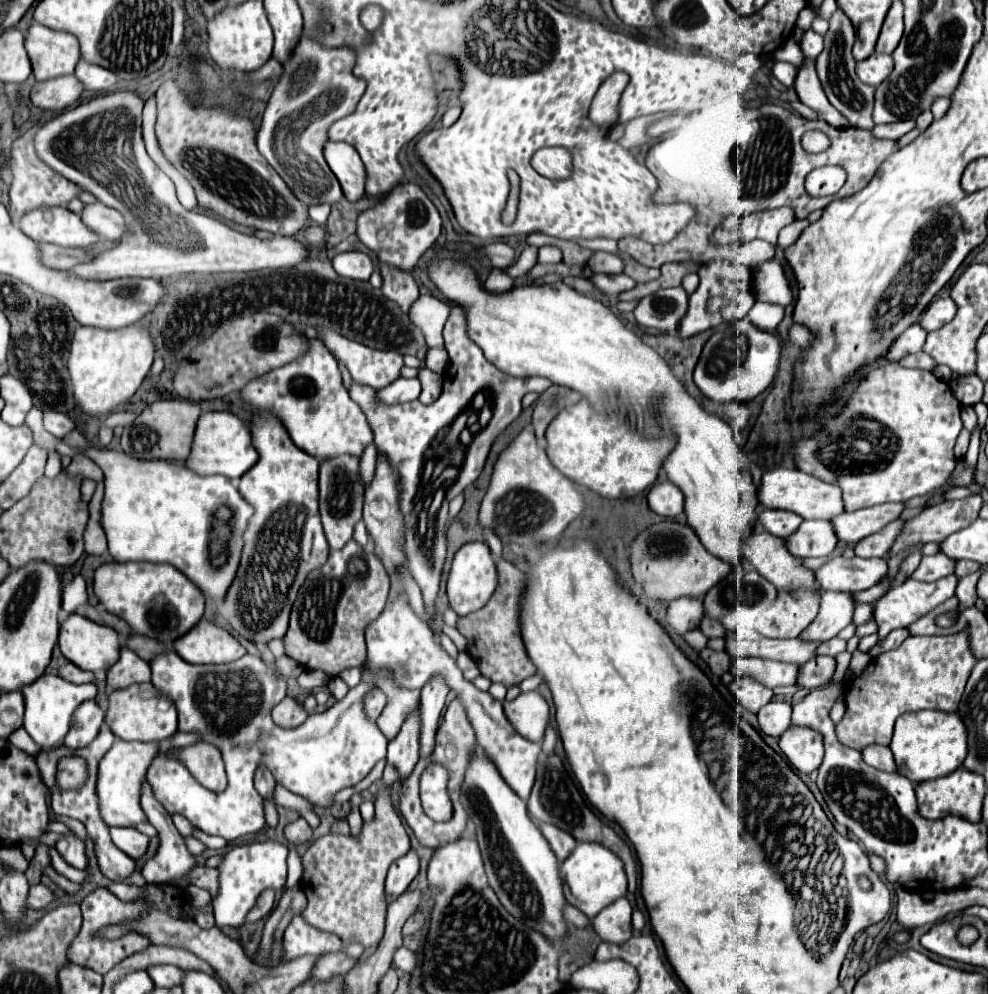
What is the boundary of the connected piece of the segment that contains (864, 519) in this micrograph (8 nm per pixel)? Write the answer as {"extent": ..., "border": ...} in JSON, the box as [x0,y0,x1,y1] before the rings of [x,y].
{"extent":[831,503,905,543],"border":[[[885,503],[885,505],[875,505],[869,509],[859,509],[855,513],[837,515],[831,519],[831,523],[839,539],[857,543],[863,537],[869,537],[881,531],[887,523],[901,517],[903,509],[905,509],[905,503]]]}

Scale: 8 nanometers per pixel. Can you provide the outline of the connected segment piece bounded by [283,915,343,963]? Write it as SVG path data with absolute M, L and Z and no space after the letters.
M295 915L295 919L285 929L283 949L285 949L283 963L287 963L303 955L319 957L333 951L343 951L343 943L335 933L311 927L311 923L303 919L303 915Z

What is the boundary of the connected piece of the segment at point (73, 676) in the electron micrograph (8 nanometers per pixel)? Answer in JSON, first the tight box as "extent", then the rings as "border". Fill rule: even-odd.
{"extent":[59,663,93,683],"border":[[[65,663],[59,667],[59,677],[71,681],[71,683],[91,683],[93,681],[93,673],[79,669],[73,663]]]}

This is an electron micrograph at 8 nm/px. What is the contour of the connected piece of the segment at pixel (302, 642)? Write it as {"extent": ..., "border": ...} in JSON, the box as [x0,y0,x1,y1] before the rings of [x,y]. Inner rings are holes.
{"extent":[283,541,387,677],"border":[[[349,541],[341,551],[331,551],[327,563],[311,571],[293,603],[289,631],[283,639],[287,655],[305,669],[319,669],[329,677],[363,665],[367,657],[365,629],[383,613],[387,593],[387,571],[371,547]]]}

